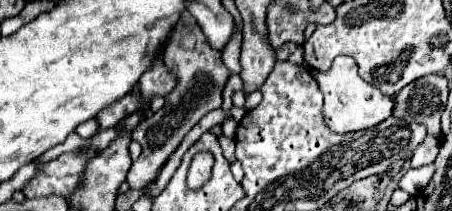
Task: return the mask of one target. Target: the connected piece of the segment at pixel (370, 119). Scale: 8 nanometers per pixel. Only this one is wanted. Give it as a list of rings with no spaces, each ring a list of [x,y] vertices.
[[[336,57],[330,71],[326,71],[326,73],[312,71],[312,77],[316,79],[320,91],[324,93],[324,119],[326,119],[328,127],[332,127],[332,131],[350,133],[350,131],[368,129],[368,127],[382,123],[384,119],[388,119],[392,115],[392,109],[396,105],[394,97],[386,95],[380,89],[376,89],[374,85],[366,83],[358,75],[358,67],[352,57]]]

